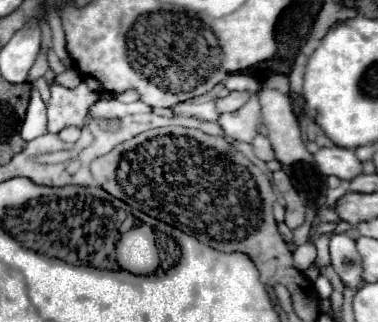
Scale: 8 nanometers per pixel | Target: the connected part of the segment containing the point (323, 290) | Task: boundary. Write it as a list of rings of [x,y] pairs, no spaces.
[[[318,276],[318,280],[314,282],[314,288],[316,288],[316,292],[318,292],[318,296],[320,298],[330,298],[330,294],[332,294],[332,284],[330,284],[330,280],[326,278],[326,276]]]

